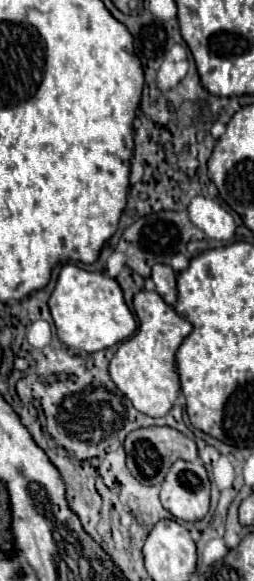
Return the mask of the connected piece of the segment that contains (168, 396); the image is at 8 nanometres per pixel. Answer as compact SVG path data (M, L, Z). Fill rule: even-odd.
M139 291L133 297L133 309L139 319L139 329L133 337L123 341L109 363L109 375L133 407L149 417L163 417L179 397L179 379L175 371L175 351L191 333L193 325L179 317L157 291Z

